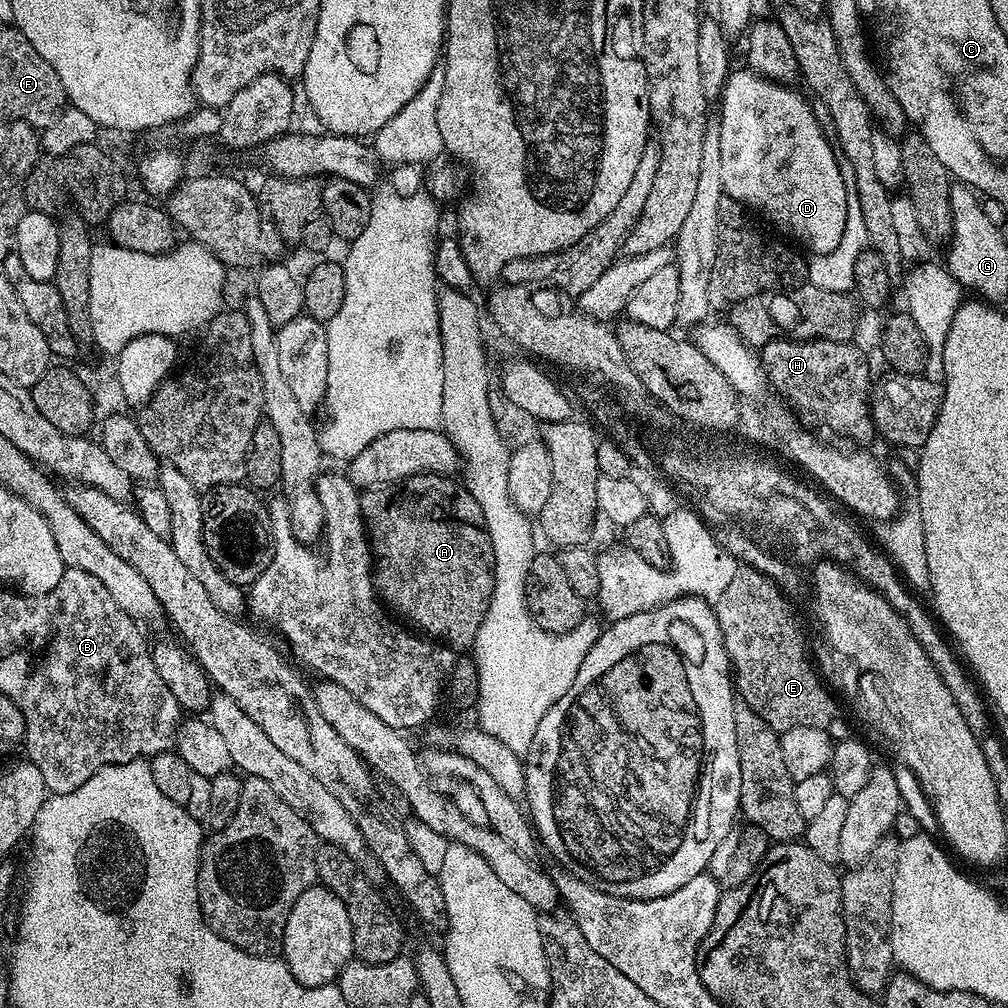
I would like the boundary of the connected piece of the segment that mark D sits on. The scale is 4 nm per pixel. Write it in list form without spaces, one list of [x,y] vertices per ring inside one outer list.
[[[751,70],[743,71],[729,75],[718,101],[724,195],[753,213],[761,212],[774,227],[789,232],[798,243],[805,244],[809,253],[826,254],[842,242],[842,230],[846,230],[846,185],[842,183],[844,169],[837,149],[826,132],[824,137],[811,106],[792,86],[766,80]]]

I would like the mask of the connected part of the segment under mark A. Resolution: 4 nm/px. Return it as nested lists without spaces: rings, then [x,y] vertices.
[[[425,472],[409,480],[361,491],[360,513],[368,542],[372,545],[374,583],[379,599],[397,617],[405,616],[409,620],[407,623],[425,637],[453,650],[468,650],[476,643],[482,618],[486,618],[494,594],[496,563],[492,539],[484,525],[482,506],[478,506],[461,481],[459,484],[452,479],[456,478]]]

